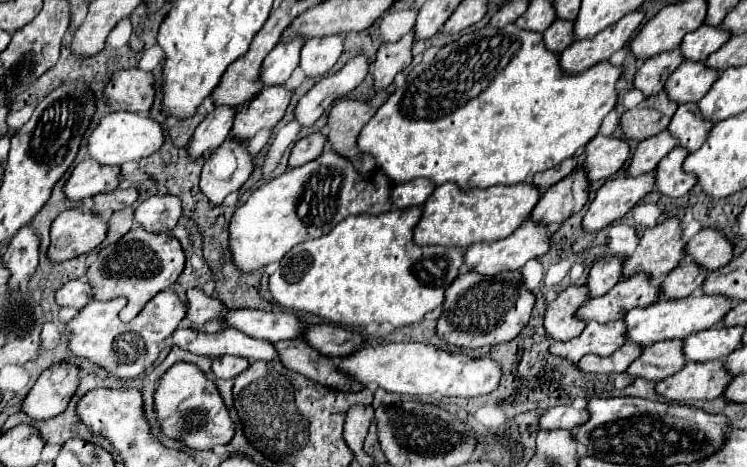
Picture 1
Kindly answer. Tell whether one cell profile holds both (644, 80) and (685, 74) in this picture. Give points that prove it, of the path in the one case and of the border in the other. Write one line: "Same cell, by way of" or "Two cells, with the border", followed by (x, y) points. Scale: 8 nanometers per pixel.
Two cells, with the border (663, 91), (666, 79), (684, 61)

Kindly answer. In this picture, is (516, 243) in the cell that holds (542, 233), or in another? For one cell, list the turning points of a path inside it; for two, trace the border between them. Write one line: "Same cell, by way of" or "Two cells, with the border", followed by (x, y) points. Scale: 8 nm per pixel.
Same cell, by way of (521, 246)

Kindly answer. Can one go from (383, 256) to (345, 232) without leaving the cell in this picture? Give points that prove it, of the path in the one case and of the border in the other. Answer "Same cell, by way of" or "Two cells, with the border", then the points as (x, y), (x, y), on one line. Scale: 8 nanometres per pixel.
Same cell, by way of (375, 250), (357, 251)

